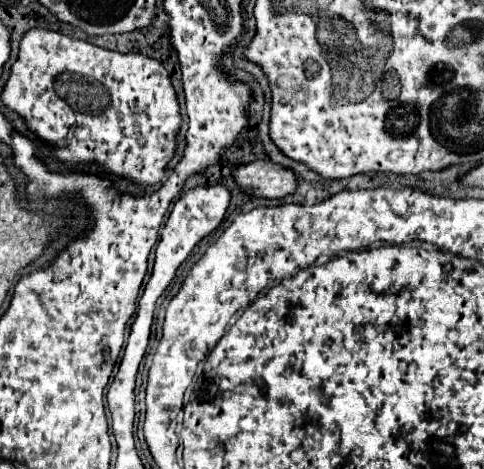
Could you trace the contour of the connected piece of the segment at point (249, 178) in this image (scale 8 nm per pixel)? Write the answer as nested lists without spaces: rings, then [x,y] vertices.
[[[255,160],[233,172],[243,192],[257,198],[285,198],[297,190],[297,174],[269,160]]]

